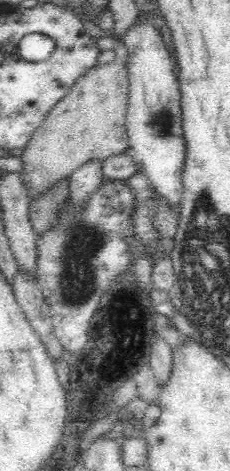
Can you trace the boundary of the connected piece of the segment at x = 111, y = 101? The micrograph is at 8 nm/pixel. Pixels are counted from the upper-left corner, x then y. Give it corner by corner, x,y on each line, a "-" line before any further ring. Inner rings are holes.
116,58
111,63
99,63
83,72
71,91
67,93
50,111
39,129
31,135
26,144
25,154
21,157
24,162
20,172
22,182
31,182
30,199
37,197
47,186
54,181
70,176
75,169
85,165
87,161
103,161
111,155
118,155
129,150
129,140
125,123
128,109
130,84
128,81
128,68
121,59

